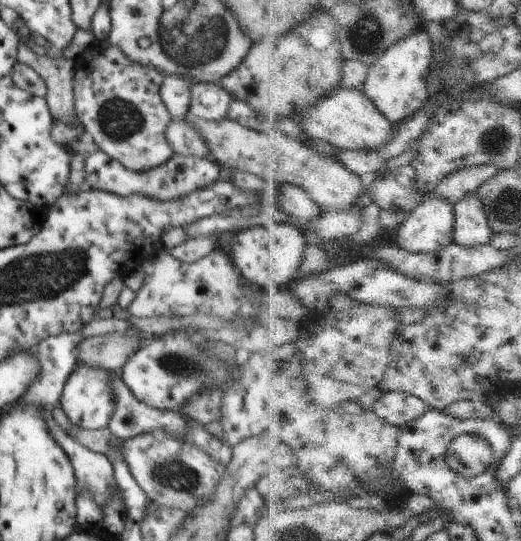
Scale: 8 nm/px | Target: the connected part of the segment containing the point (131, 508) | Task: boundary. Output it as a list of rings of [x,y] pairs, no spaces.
[[[109,448],[107,457],[113,464],[116,482],[122,491],[127,517],[141,523],[145,512],[149,509],[148,497],[131,475],[124,457],[118,452],[117,448]]]

